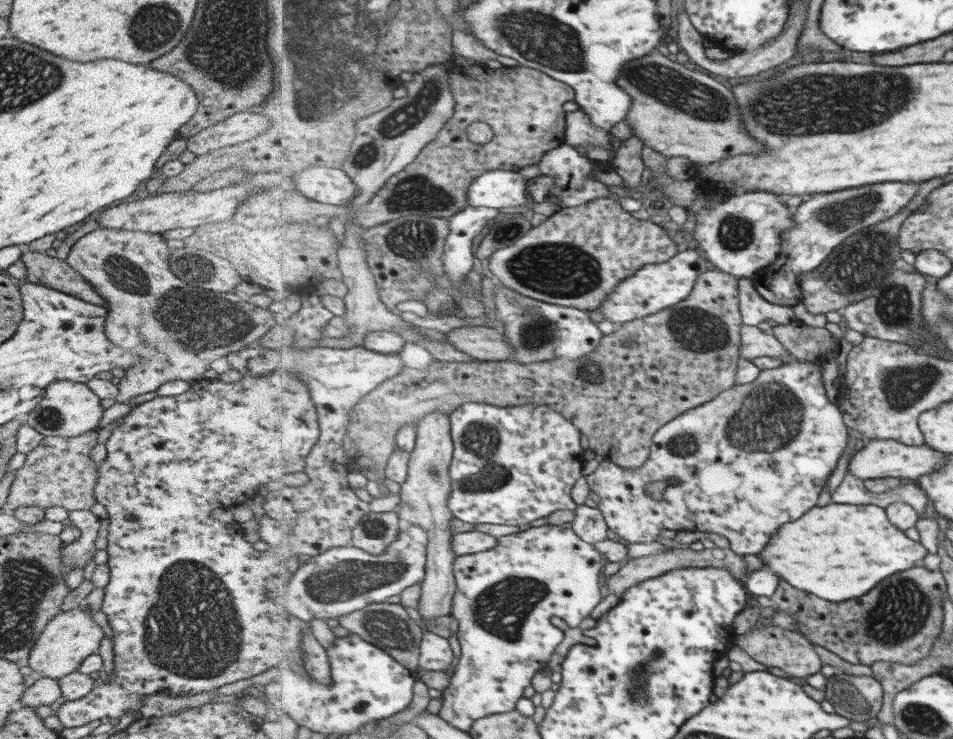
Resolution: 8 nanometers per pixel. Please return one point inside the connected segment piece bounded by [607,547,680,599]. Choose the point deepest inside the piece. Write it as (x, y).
(641, 569)

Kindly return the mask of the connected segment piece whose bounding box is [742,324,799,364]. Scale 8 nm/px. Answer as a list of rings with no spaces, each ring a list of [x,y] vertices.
[[[745,324],[743,331],[742,359],[753,361],[756,358],[770,356],[784,359],[786,364],[798,361],[786,348],[784,343],[773,334],[768,334],[758,326]]]

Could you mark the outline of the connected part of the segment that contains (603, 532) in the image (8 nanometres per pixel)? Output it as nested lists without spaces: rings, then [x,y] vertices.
[[[580,505],[577,512],[578,517],[574,521],[573,528],[583,539],[586,539],[586,542],[596,545],[615,537],[612,531],[608,531],[608,522],[606,522],[604,512],[599,506],[592,508]]]

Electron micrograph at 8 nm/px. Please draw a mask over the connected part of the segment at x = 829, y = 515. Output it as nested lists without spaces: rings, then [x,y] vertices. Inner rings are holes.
[[[832,502],[813,508],[805,516],[806,518],[798,522],[782,525],[765,551],[761,552],[760,557],[765,566],[773,570],[781,580],[784,578],[796,588],[818,594],[820,598],[832,602],[844,602],[856,596],[864,596],[886,578],[917,567],[930,554],[922,541],[917,542],[908,538],[906,531],[890,520],[887,508],[876,504],[853,505]]]

